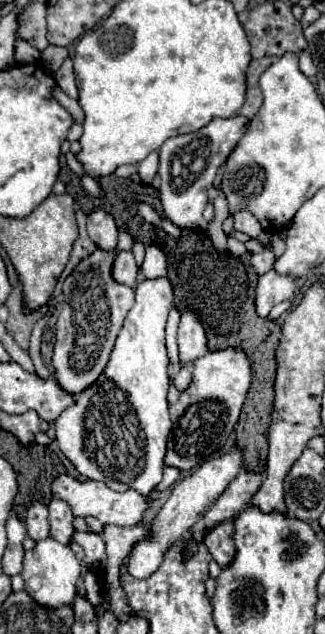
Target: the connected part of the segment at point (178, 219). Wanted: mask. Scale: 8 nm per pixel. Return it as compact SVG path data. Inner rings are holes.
M235 115L229 119L213 119L199 131L171 137L159 149L159 177L161 177L161 203L167 219L177 227L187 229L205 229L207 221L203 219L203 211L209 203L207 191L213 185L217 169L225 161L225 157L233 151L237 141L243 137L247 129L247 117Z

